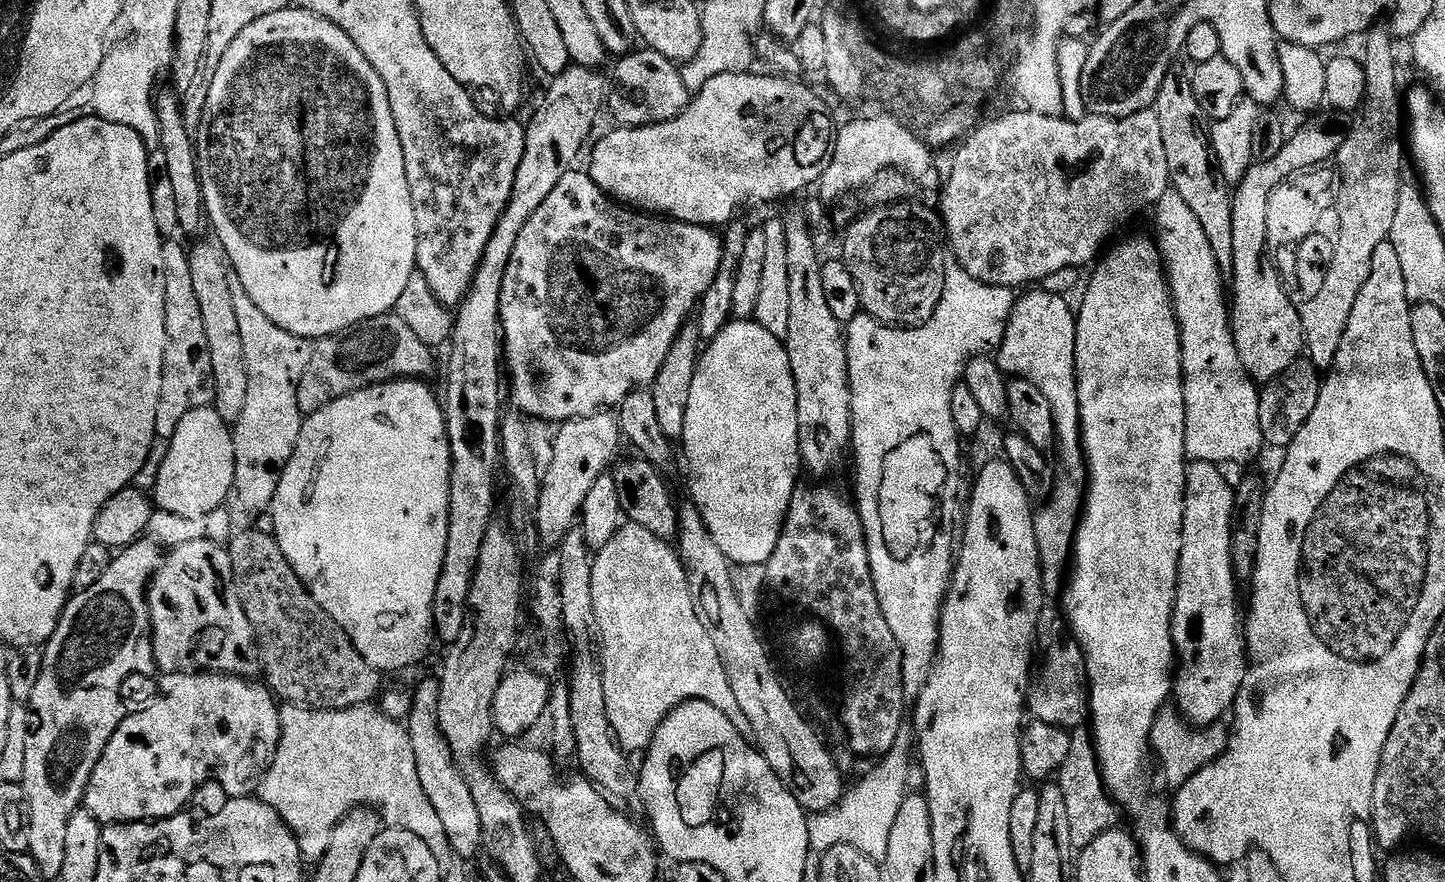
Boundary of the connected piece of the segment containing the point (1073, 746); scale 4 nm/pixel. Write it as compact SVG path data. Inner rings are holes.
M1087 727L1071 729L1070 754L1066 754L1066 762L1059 770L1058 783L1070 810L1070 838L1073 849L1084 848L1098 834L1117 823L1118 808L1106 795L1100 764L1096 761L1096 745Z

